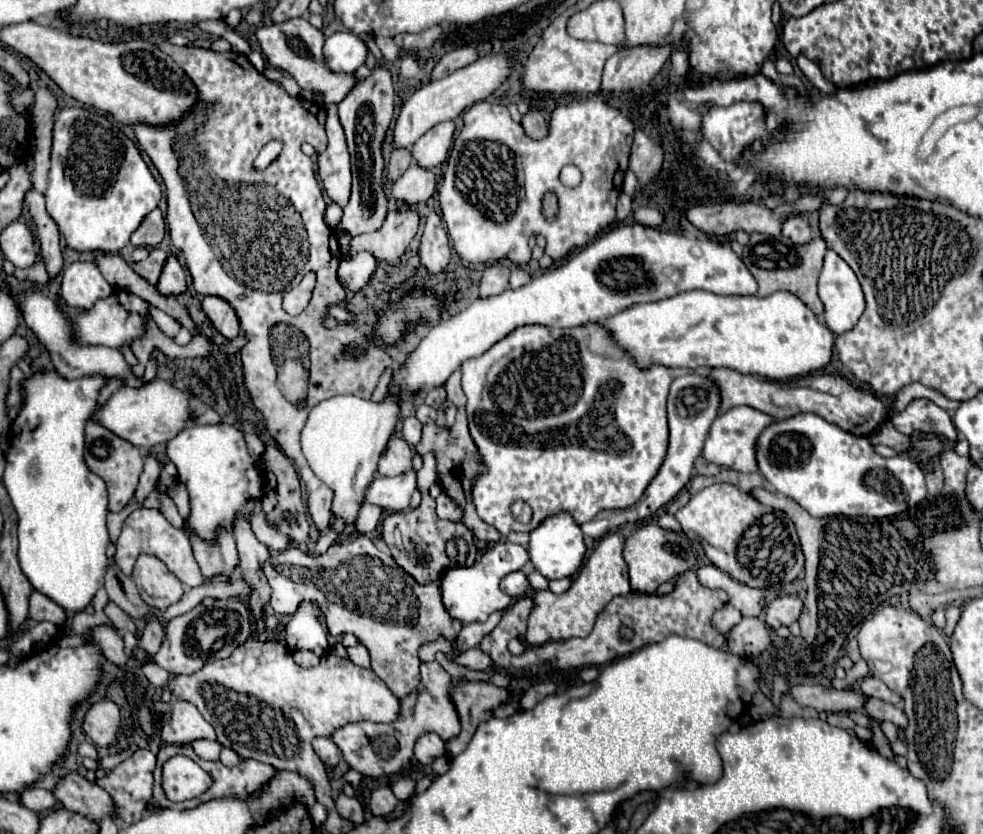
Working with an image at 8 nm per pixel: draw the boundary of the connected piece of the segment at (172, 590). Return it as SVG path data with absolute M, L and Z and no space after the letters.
M139 556L133 568L133 580L139 588L141 598L155 610L165 610L167 606L183 598L183 584L157 560L155 556Z

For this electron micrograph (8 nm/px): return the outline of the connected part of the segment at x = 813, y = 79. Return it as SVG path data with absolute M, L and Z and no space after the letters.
M797 56L797 64L801 68L801 72L805 74L805 78L819 90L819 92L825 92L825 94L833 94L835 92L835 86L823 78L819 66L815 62L811 62L807 56Z

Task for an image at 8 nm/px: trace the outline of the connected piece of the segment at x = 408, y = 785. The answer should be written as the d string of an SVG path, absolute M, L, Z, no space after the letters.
M399 778L391 784L391 790L399 800L407 800L415 790L415 782L411 778Z

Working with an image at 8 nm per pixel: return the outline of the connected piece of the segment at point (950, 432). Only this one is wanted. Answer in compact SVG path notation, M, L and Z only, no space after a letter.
M913 400L903 412L895 414L891 418L893 426L903 432L903 434L913 434L913 432L927 432L927 434L935 434L941 436L949 442L957 442L957 432L955 426L951 422L951 416L947 414L947 410L939 408L937 404L933 404L931 400Z

